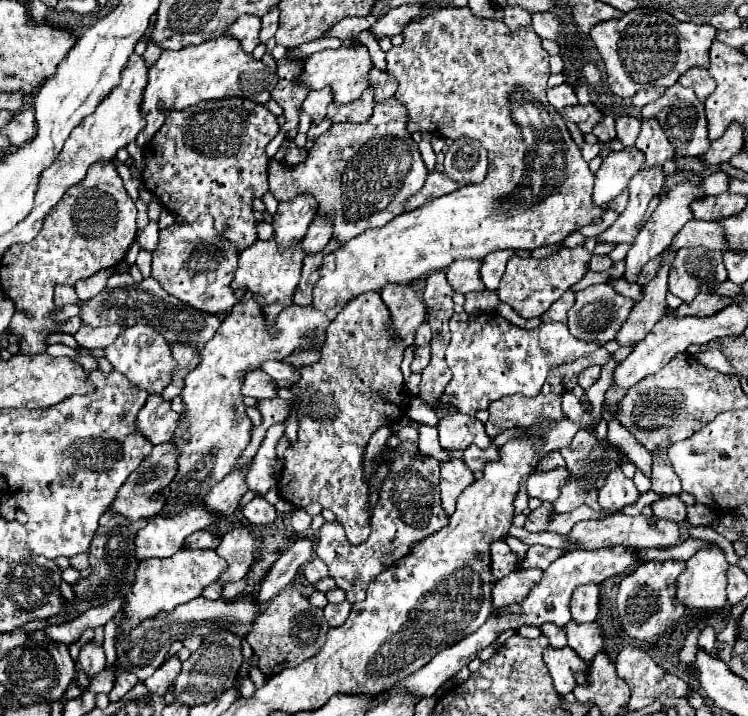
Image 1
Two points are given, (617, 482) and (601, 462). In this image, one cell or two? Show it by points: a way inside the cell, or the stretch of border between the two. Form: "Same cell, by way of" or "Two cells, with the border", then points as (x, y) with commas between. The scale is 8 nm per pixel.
Two cells, with the border (601, 508), (598, 502), (600, 488), (605, 484), (608, 474), (614, 468), (617, 468), (619, 465), (621, 465)

